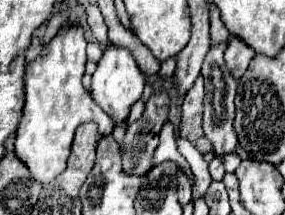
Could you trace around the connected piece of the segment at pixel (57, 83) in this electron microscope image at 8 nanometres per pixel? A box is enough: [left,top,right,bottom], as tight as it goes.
[16,21,114,185]

